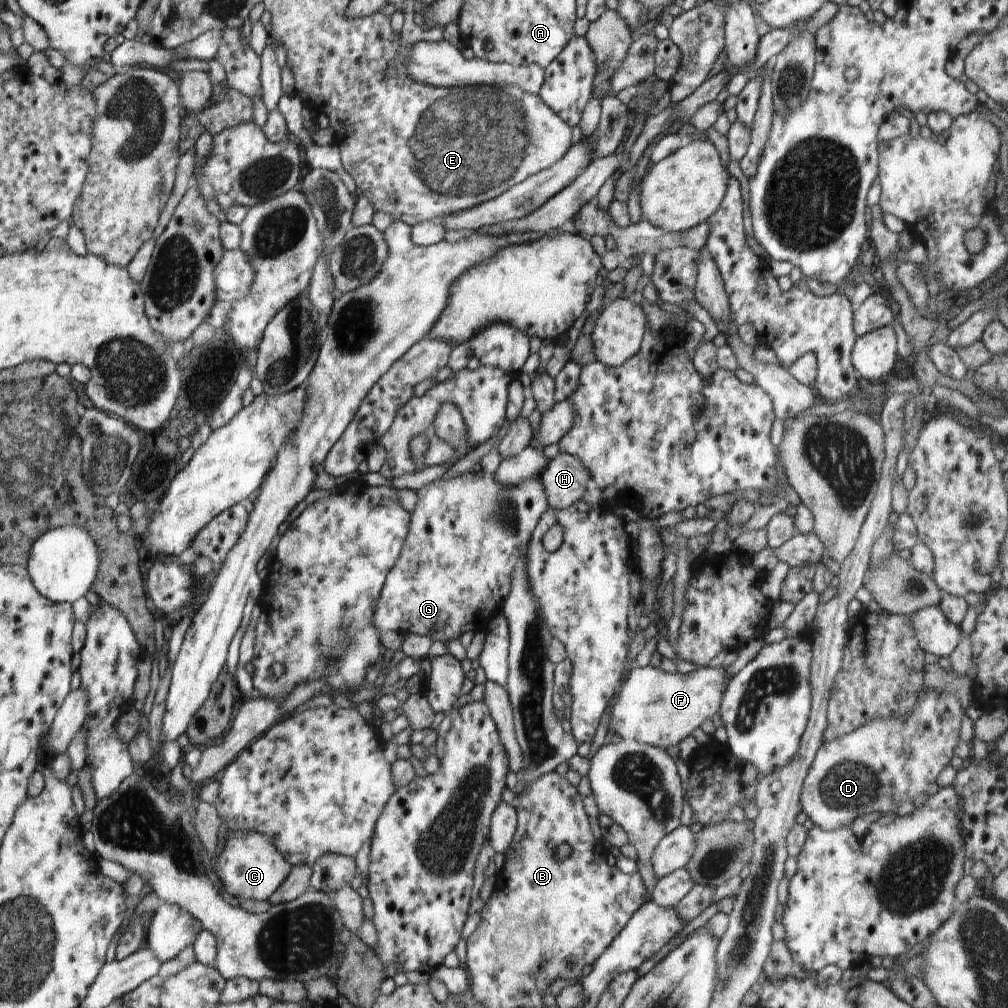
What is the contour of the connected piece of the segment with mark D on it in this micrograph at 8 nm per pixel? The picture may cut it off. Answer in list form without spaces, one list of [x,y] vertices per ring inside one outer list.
[[[924,688],[917,697],[916,706],[905,719],[872,719],[847,735],[820,745],[804,777],[799,798],[801,811],[807,814],[814,825],[831,831],[841,826],[849,827],[854,818],[861,814],[894,813],[898,804],[912,802],[916,796],[927,790],[931,782],[936,782],[938,774],[950,764],[952,751],[960,740],[960,718],[965,710],[950,693]]]

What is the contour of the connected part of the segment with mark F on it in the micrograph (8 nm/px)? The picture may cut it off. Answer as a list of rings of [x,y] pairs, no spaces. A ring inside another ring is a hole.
[[[652,666],[632,668],[619,691],[611,698],[608,724],[612,738],[634,739],[665,750],[677,746],[704,720],[719,712],[725,689],[722,684],[727,675],[725,670],[706,666],[691,673],[672,674]]]

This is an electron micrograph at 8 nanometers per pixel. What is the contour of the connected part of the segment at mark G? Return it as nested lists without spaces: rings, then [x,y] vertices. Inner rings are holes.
[[[468,470],[466,473],[453,477],[442,477],[429,482],[425,487],[415,490],[418,500],[414,510],[410,512],[408,532],[399,556],[399,559],[392,566],[391,571],[385,578],[380,598],[377,598],[376,610],[374,611],[374,626],[379,634],[388,630],[397,630],[406,635],[412,632],[414,635],[426,635],[430,640],[448,644],[453,638],[461,637],[465,632],[487,632],[490,628],[490,621],[503,614],[503,604],[511,589],[511,574],[518,559],[523,556],[528,546],[533,530],[542,516],[542,513],[549,507],[544,492],[544,487],[539,477],[524,479],[519,484],[508,485],[498,482],[494,476],[482,470],[479,473]]]

